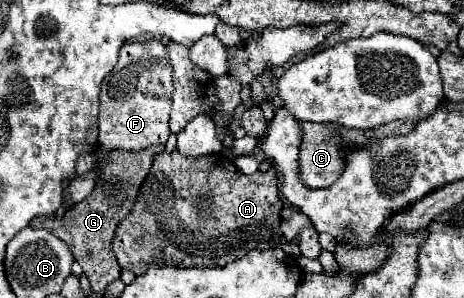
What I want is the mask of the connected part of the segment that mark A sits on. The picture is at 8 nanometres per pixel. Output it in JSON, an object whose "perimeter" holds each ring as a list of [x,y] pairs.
{"perimeter":[[[177,149],[171,153],[155,155],[153,167],[139,191],[131,215],[127,215],[113,239],[113,253],[121,269],[129,269],[135,275],[143,275],[147,265],[159,263],[169,267],[225,267],[231,261],[237,261],[251,249],[273,249],[275,243],[283,241],[279,229],[281,219],[275,209],[281,209],[283,201],[279,197],[279,173],[277,169],[257,171],[253,175],[243,175],[231,159],[223,153],[185,157]]]}

